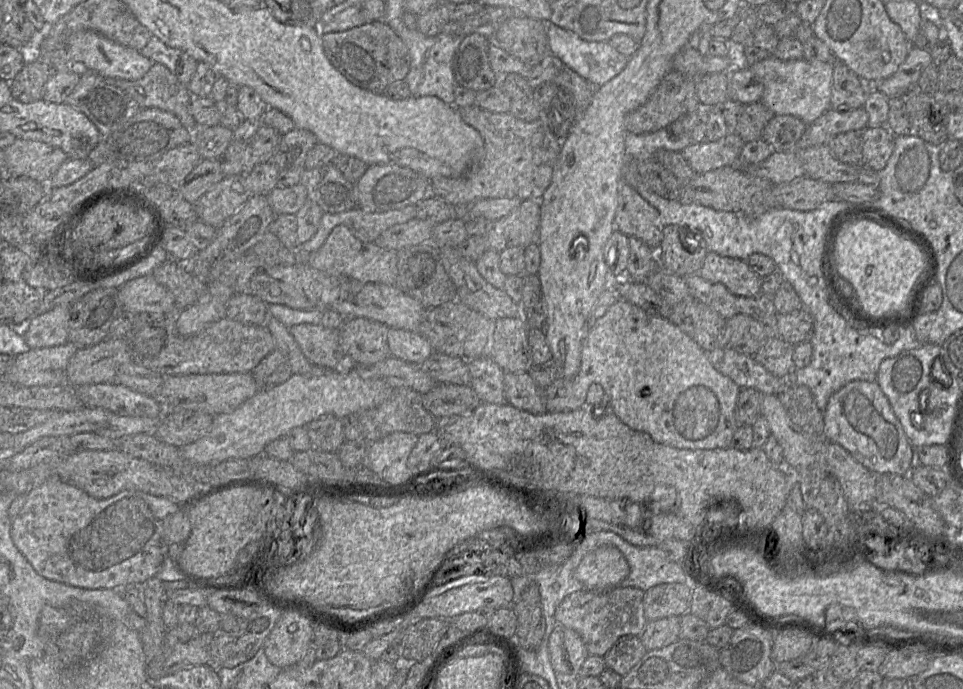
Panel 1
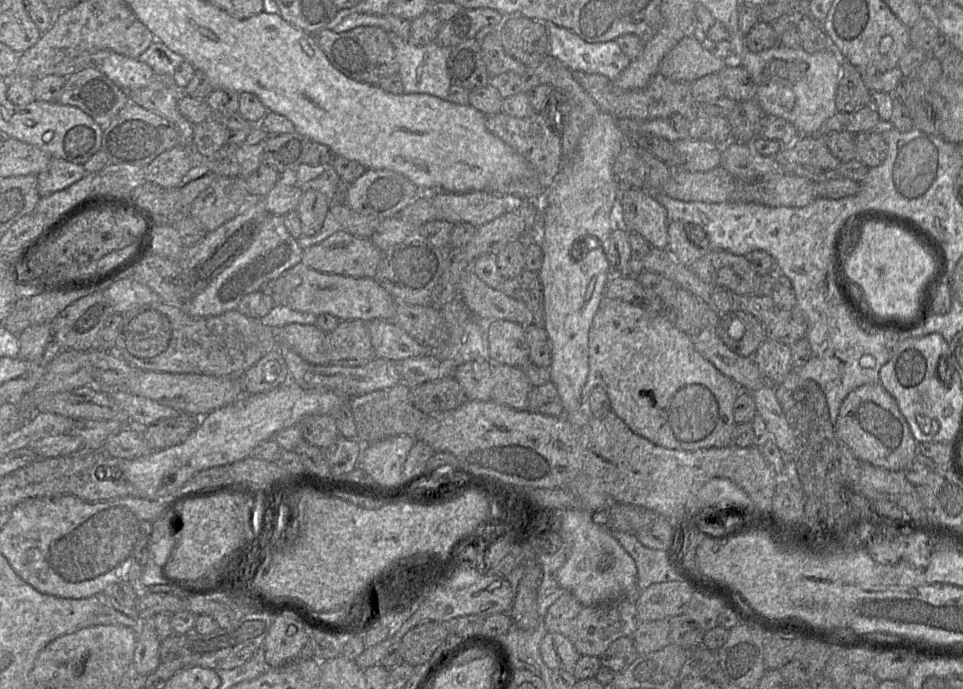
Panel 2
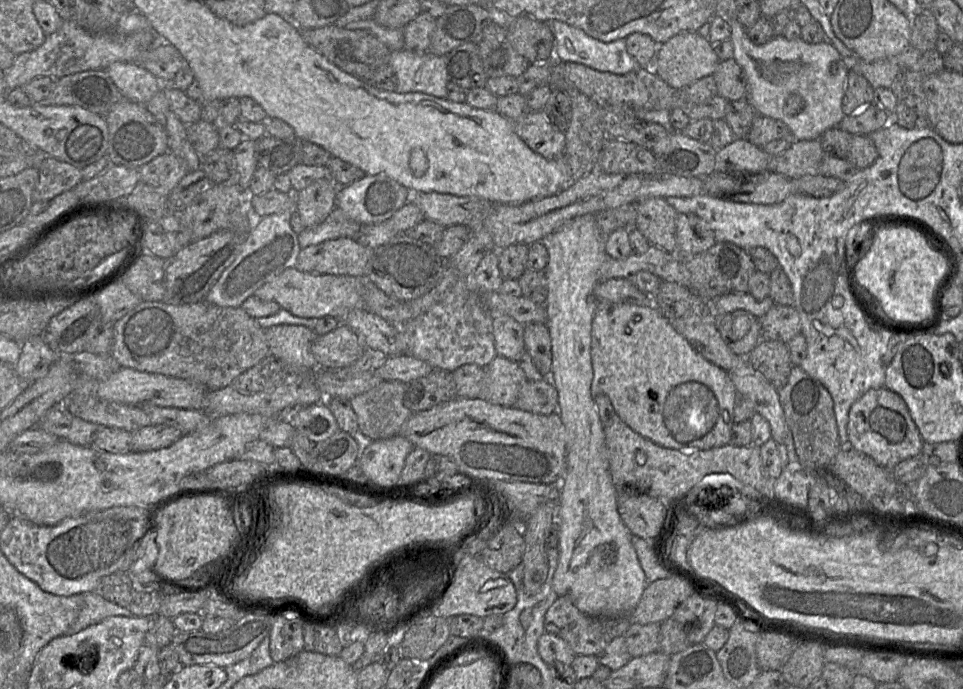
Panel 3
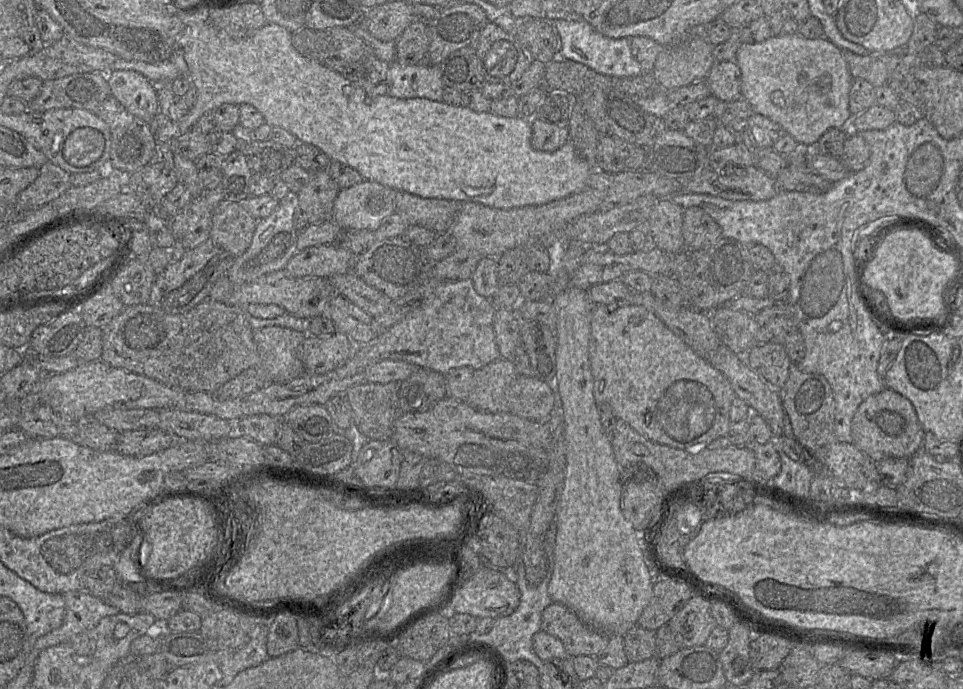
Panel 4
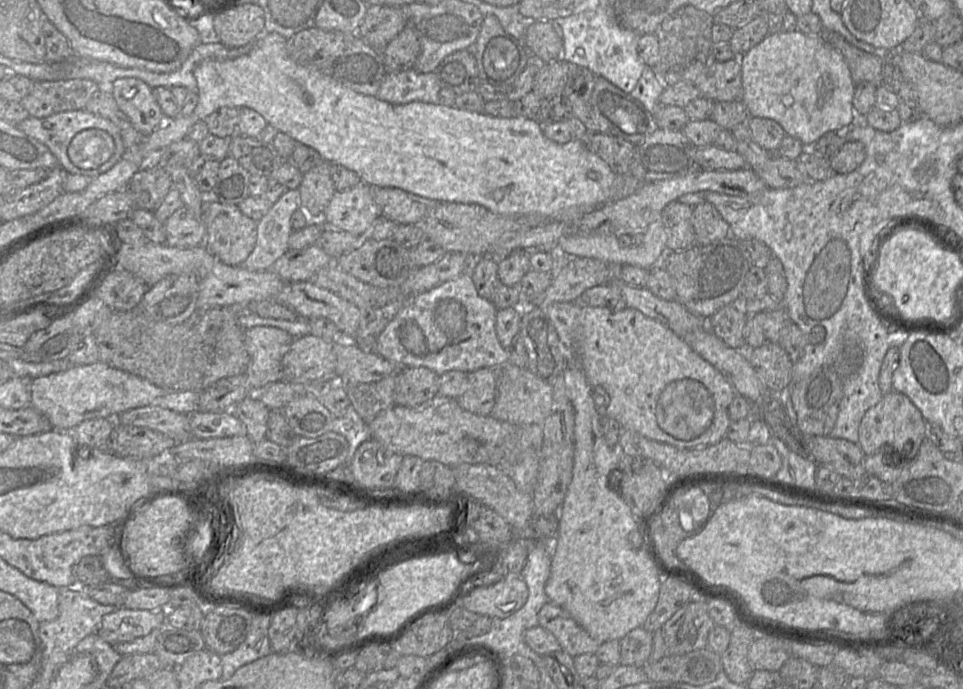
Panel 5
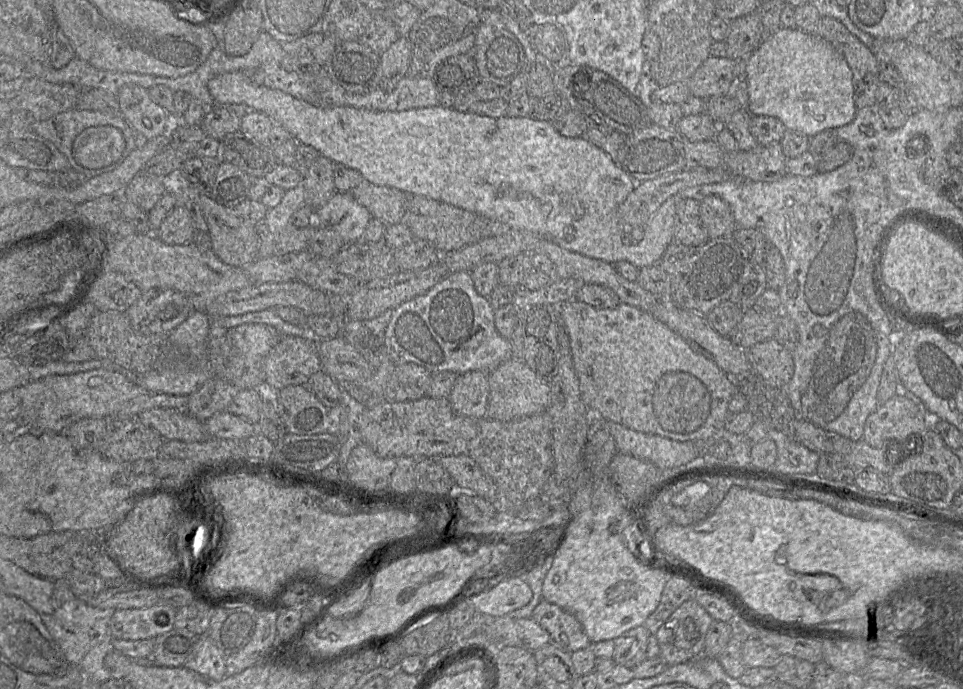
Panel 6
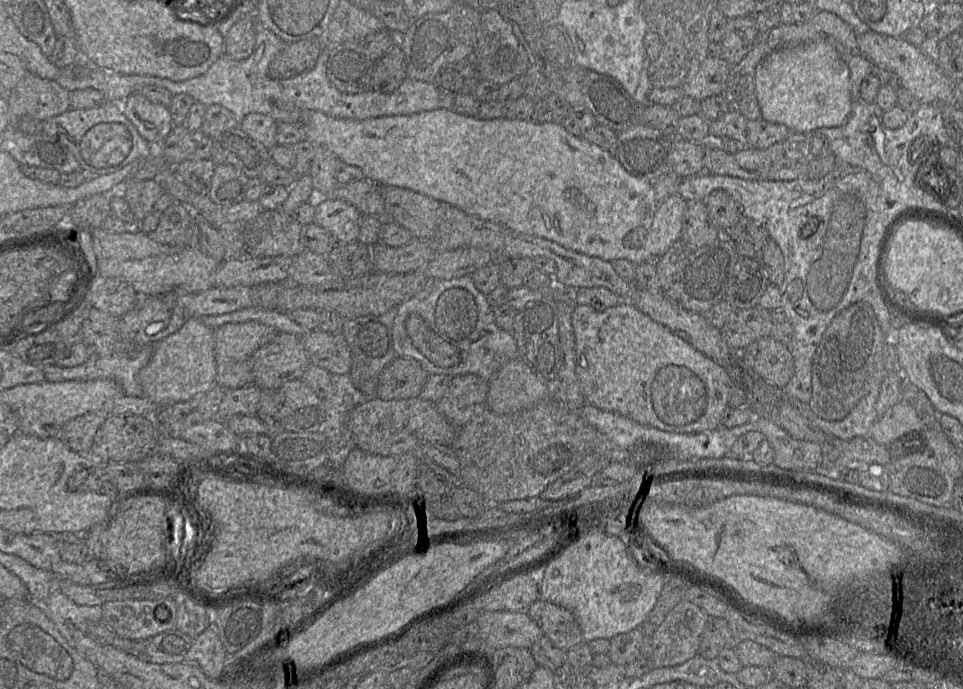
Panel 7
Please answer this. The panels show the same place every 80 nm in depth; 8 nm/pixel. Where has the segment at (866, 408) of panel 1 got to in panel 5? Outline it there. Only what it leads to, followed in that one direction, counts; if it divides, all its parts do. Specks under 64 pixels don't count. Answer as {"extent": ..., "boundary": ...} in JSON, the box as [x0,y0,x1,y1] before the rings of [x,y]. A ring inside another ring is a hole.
{"extent":[858,391,928,460],"boundary":[[[891,391],[868,409],[858,428],[858,445],[864,455],[874,455],[884,448],[892,449],[892,459],[913,460],[927,437],[928,424],[919,409],[904,394]]]}

